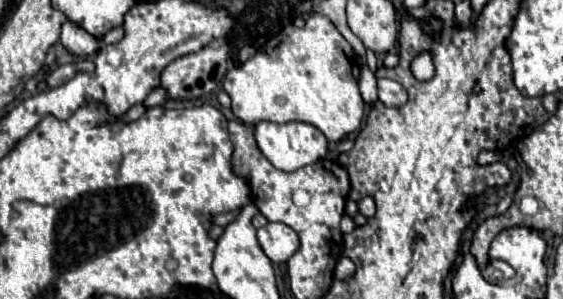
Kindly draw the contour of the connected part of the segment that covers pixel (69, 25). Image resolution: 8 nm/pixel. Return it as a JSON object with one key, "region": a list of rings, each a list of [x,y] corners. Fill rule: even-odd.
{"region":[[[66,21],[62,25],[60,41],[68,53],[78,55],[78,57],[94,55],[100,49],[100,41],[96,37],[88,35],[82,27],[76,27],[76,23],[72,23],[72,21]]]}

